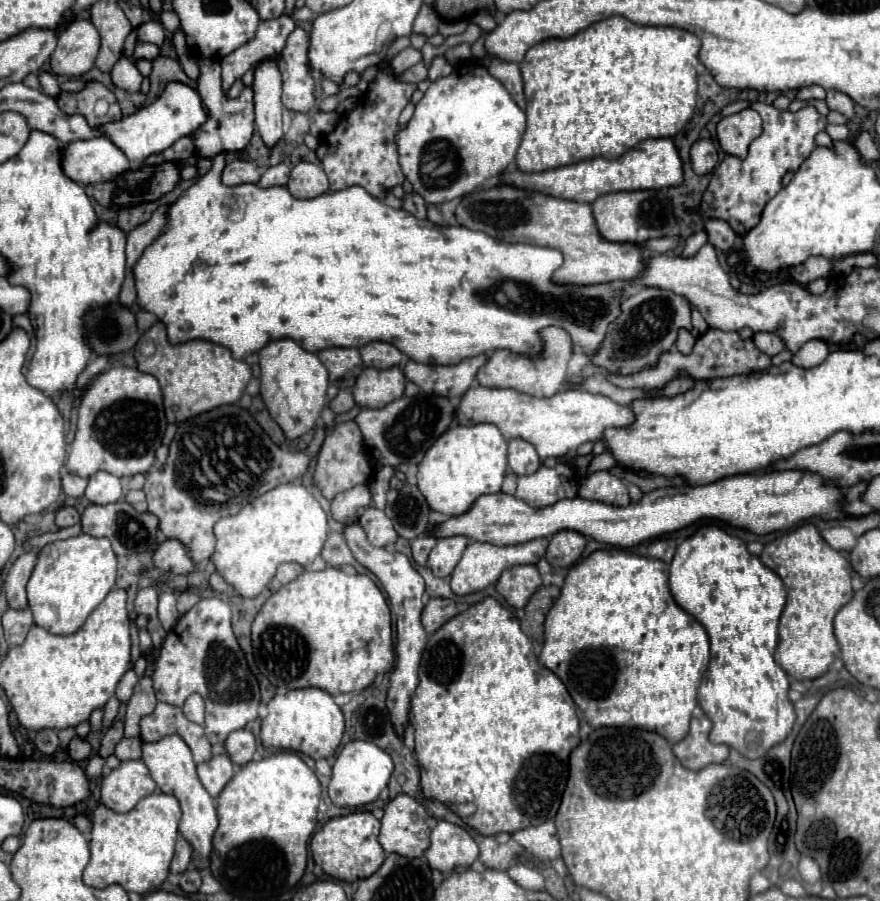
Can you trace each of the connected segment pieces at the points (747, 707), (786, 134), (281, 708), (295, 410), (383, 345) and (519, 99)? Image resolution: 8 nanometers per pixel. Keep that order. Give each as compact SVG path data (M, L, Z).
M704 524L676 548L668 586L676 604L692 614L706 628L710 638L712 658L698 688L698 704L714 724L710 740L714 744L732 746L748 758L760 758L768 748L780 744L790 734L796 720L792 702L788 700L788 676L774 662L778 620L786 604L784 582L776 572L764 566L758 556L748 552L744 540L730 536L718 524Z
M754 102L752 108L764 120L764 132L752 140L750 152L746 158L726 156L720 166L714 170L710 178L710 186L702 200L702 214L706 218L720 218L726 220L736 234L746 234L760 222L760 214L766 202L776 196L782 188L782 176L792 170L796 172L800 164L810 156L814 150L814 136L826 128L826 118L816 112L814 106L806 106L798 112L790 110L776 110L770 104Z
M320 688L290 690L284 696L274 696L268 702L268 716L262 720L260 740L264 748L284 748L304 752L318 760L328 758L336 752L344 734L344 714L334 704L332 696Z
M288 338L268 342L258 352L258 358L262 368L260 394L270 416L276 420L276 424L290 440L304 436L316 426L320 412L326 404L328 370L324 368L324 364L316 354L300 348L300 344Z
M370 342L364 348L360 348L360 354L366 366L378 368L378 370L398 366L402 360L402 352L388 342Z
M494 58L492 64L488 66L488 72L508 88L514 102L524 110L526 100L524 100L524 84L522 84L522 76L520 76L520 66L512 64L512 62L508 64L508 62L502 62L502 60Z

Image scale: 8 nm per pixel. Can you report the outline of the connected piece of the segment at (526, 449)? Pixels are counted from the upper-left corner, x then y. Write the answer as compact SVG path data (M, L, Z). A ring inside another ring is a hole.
M510 440L508 442L508 466L518 474L532 474L540 468L540 458L534 446L526 440Z

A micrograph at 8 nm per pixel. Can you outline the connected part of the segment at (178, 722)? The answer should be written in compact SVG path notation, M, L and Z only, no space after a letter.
M158 702L152 716L148 714L148 716L142 718L140 728L142 728L140 738L146 740L146 742L156 742L156 740L160 740L164 736L170 736L170 734L182 736L182 740L186 740L188 748L192 750L196 764L208 762L212 758L210 742L202 740L204 738L204 728L200 724L190 722L184 716L182 708L178 708L178 706Z

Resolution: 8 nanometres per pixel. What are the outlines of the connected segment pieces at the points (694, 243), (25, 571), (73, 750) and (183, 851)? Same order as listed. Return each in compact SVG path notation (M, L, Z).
M700 231L688 237L685 240L684 249L682 252L683 257L692 257L698 250L708 242L708 236L705 231Z
M34 552L22 554L10 568L6 580L4 580L4 594L10 608L28 608L26 602L26 582L36 566L38 556Z
M74 736L74 738L70 740L70 744L68 744L68 756L70 756L74 762L86 760L86 758L90 758L90 754L92 754L92 746L90 746L88 740L78 738L78 736Z
M180 836L178 842L176 842L176 854L174 854L170 872L184 872L184 870L188 868L190 860L192 860L192 846L190 846L188 840L184 840L184 838Z

